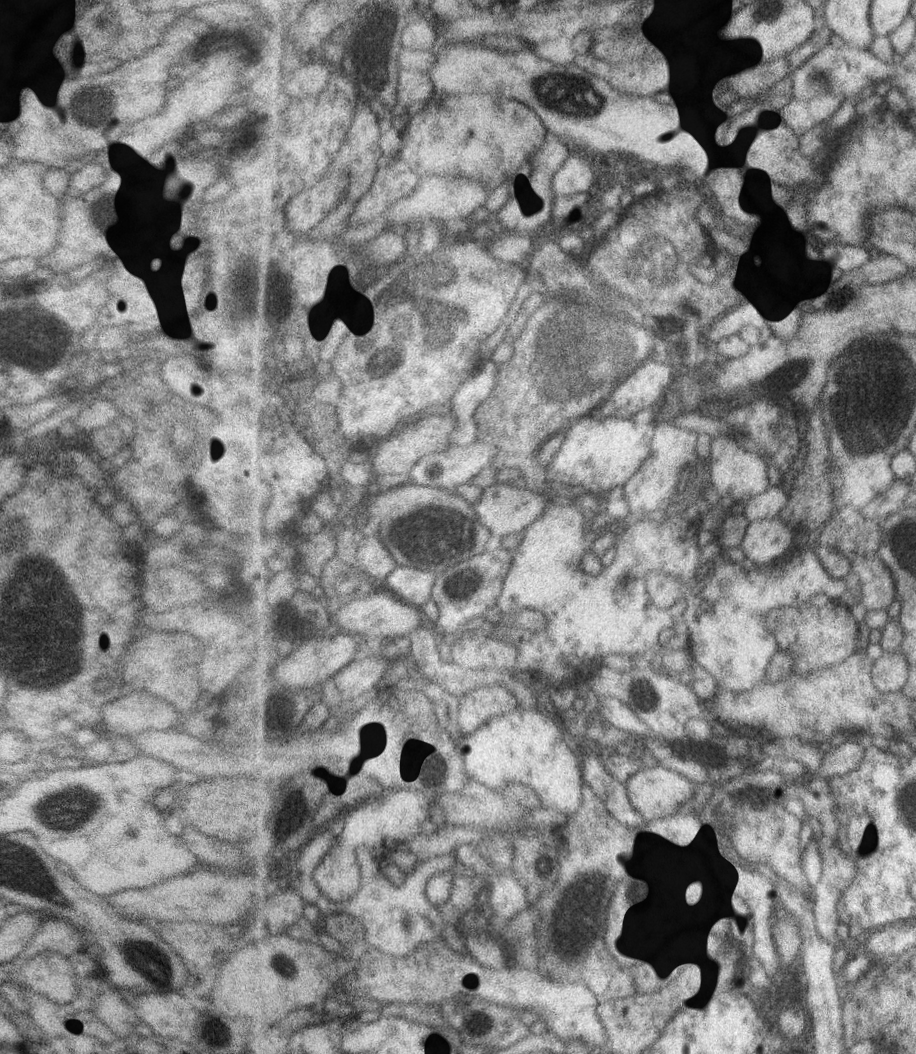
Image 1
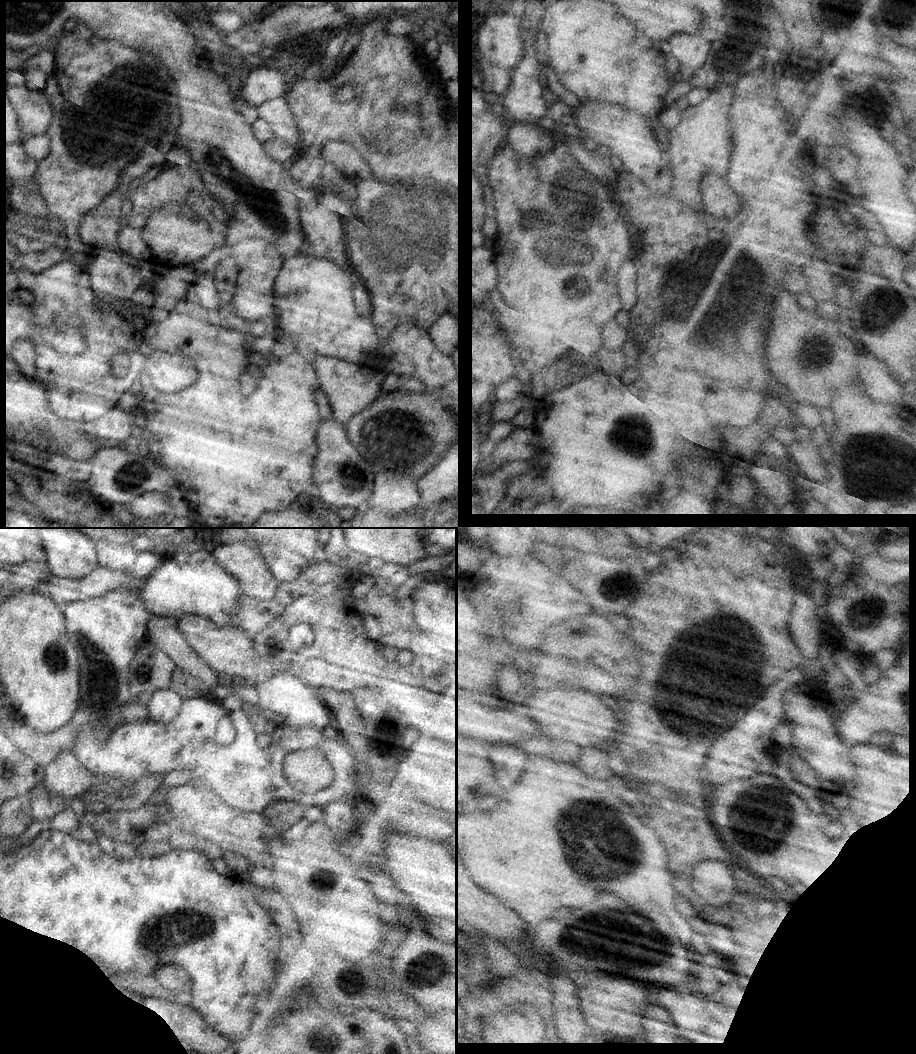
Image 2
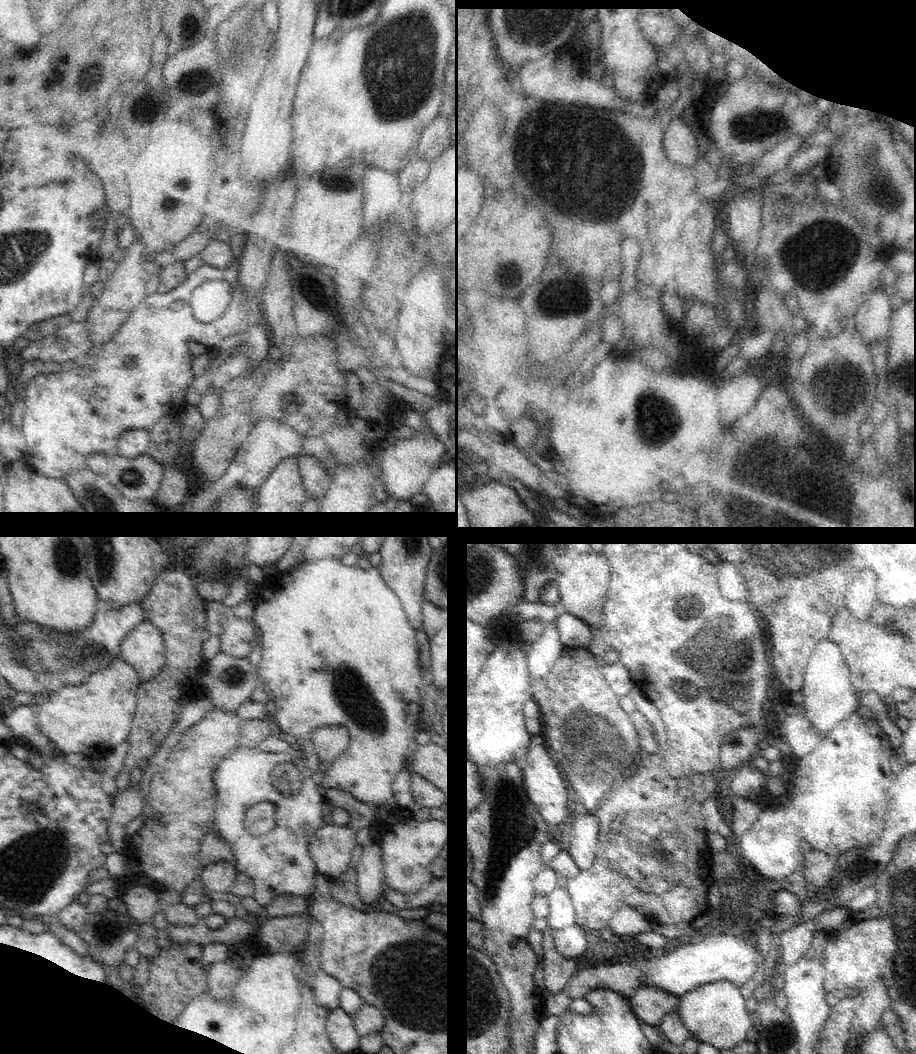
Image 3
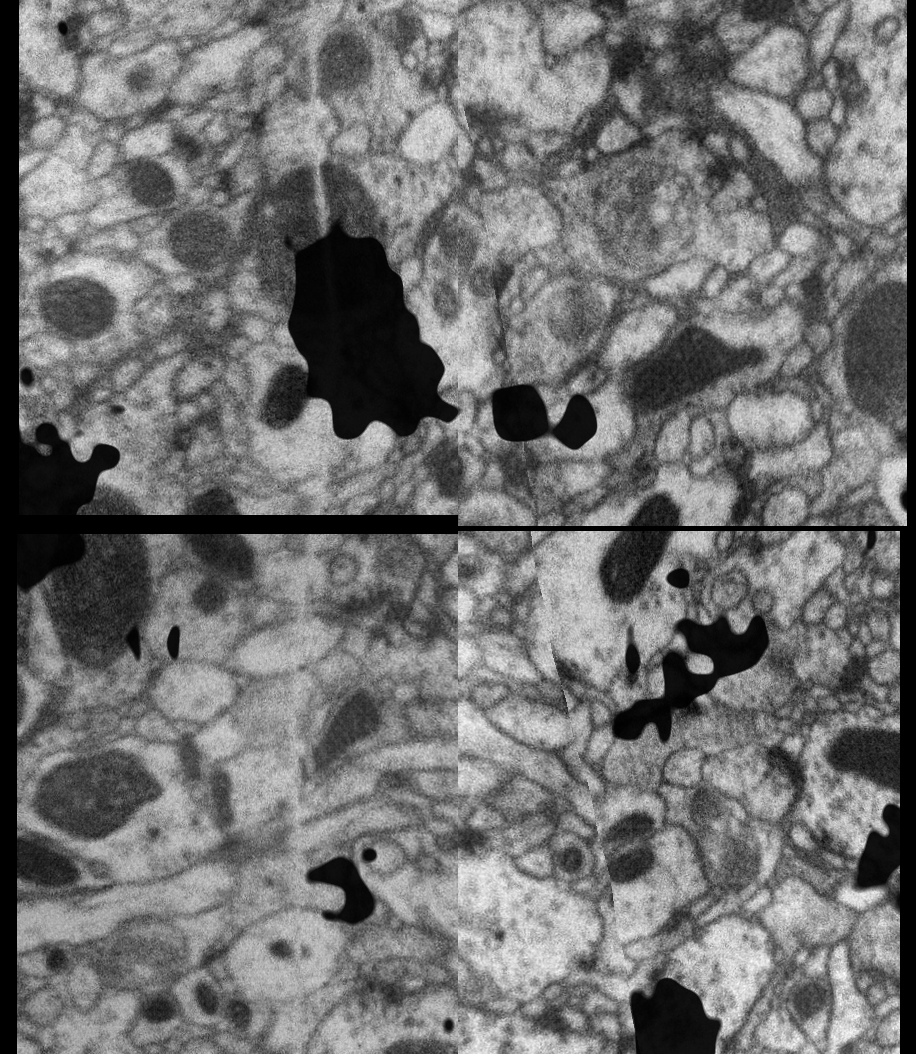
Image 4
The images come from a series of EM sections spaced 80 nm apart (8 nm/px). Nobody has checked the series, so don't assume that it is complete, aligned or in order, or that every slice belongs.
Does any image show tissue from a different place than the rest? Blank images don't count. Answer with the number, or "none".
none

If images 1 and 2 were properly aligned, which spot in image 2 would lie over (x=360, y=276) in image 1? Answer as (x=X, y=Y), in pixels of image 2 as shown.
(x=639, y=224)

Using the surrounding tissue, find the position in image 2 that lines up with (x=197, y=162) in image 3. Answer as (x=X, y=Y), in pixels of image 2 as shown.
(x=372, y=906)

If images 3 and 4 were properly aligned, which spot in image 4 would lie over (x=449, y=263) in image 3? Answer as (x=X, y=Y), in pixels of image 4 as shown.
(x=247, y=645)

